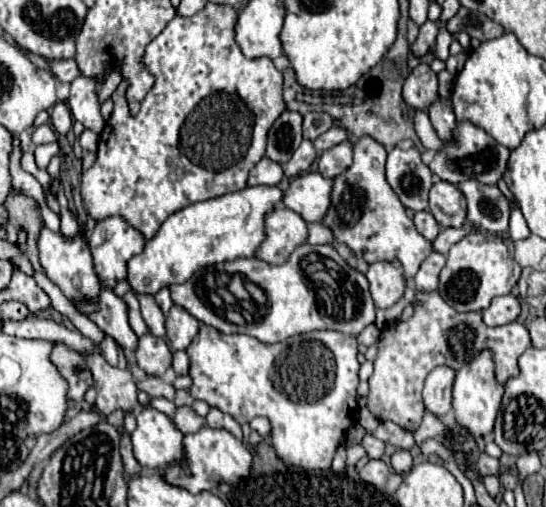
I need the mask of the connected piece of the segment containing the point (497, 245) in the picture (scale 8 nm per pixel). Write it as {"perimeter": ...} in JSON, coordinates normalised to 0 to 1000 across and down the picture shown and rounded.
{"perimeter":[[[874,456],[833,479],[804,546],[804,578],[837,613],[888,613],[903,586],[940,574],[954,546],[954,523],[940,507],[936,475],[918,464]]]}

